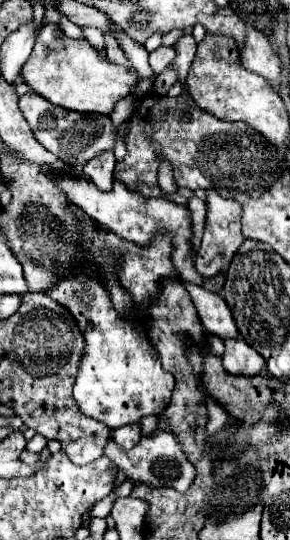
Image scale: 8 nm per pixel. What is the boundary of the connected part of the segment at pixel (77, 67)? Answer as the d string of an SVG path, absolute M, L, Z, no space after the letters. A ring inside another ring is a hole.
M55 25L41 27L33 53L21 69L23 81L35 93L53 105L79 113L111 113L121 97L133 93L133 85L139 81L137 71L129 71L97 57L95 49L87 41L75 41L69 37L55 39L55 31Z

